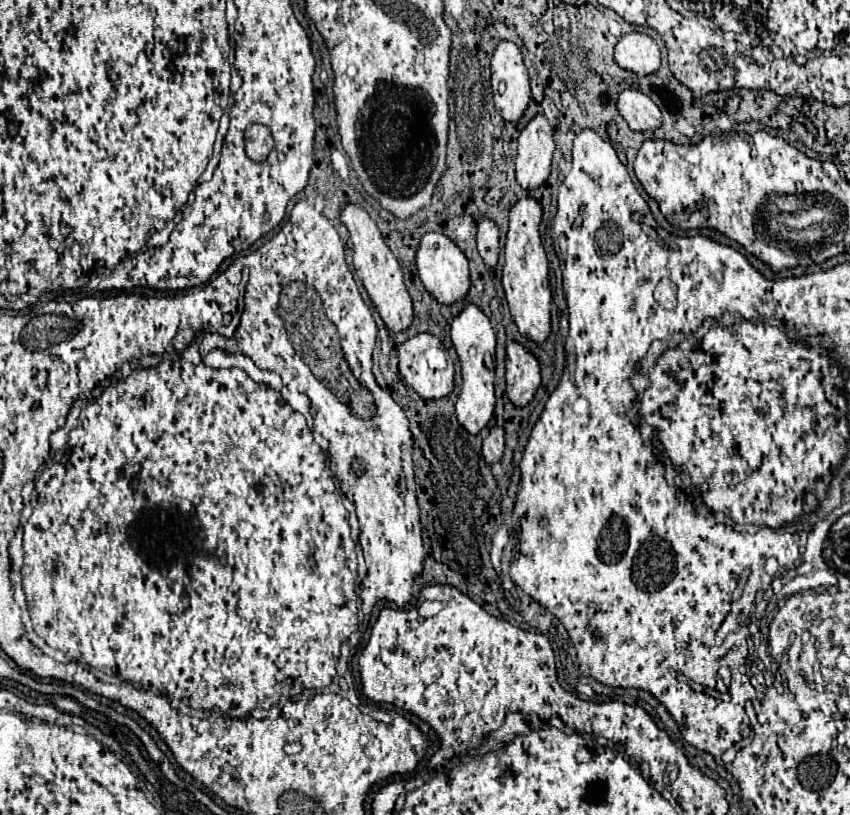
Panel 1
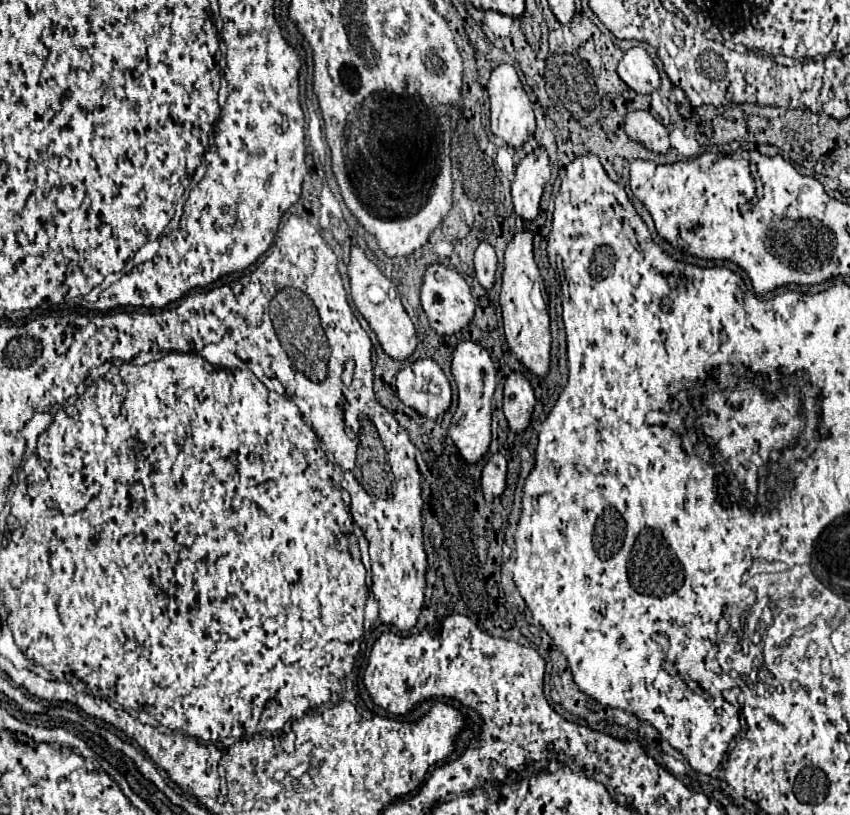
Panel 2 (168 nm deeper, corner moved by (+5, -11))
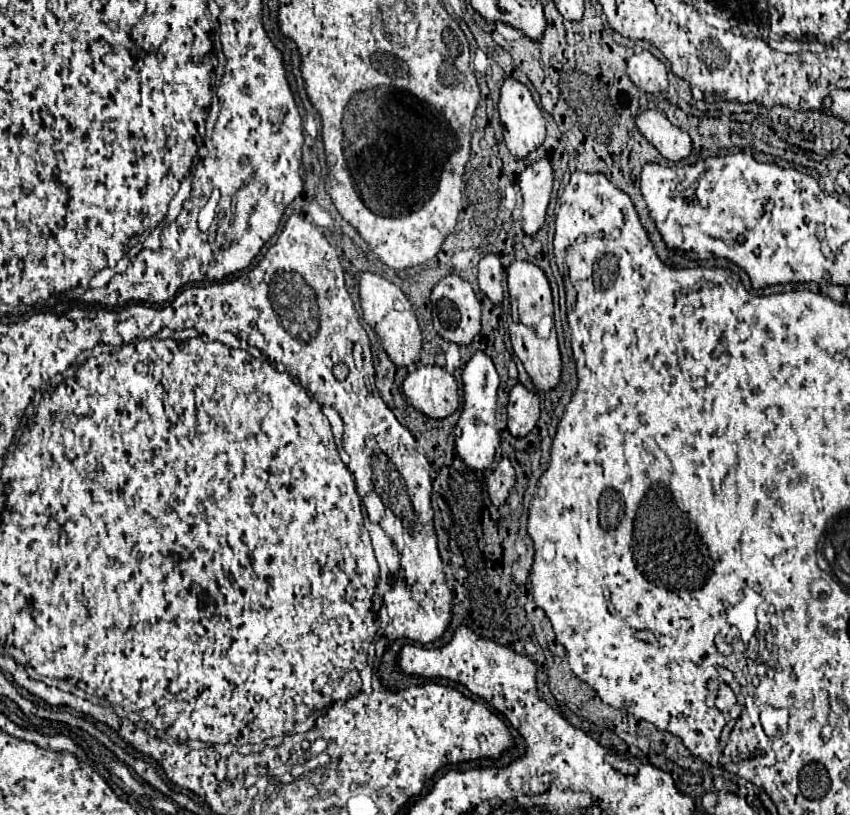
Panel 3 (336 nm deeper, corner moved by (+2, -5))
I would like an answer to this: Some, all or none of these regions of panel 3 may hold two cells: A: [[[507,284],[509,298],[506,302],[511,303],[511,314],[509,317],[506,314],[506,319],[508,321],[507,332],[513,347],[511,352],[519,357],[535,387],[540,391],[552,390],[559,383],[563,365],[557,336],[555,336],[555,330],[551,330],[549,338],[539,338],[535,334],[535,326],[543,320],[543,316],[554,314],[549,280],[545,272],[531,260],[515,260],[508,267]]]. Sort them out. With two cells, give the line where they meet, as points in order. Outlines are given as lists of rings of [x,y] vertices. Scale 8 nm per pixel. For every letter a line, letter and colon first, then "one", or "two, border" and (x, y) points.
A: one

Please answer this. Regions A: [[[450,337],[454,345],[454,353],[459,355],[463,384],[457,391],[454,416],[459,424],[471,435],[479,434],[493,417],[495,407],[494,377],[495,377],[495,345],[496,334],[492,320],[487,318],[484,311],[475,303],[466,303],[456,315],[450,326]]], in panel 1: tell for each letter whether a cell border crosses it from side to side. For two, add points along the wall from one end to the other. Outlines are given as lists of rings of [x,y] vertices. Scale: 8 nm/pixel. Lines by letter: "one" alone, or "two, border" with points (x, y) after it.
A: one

